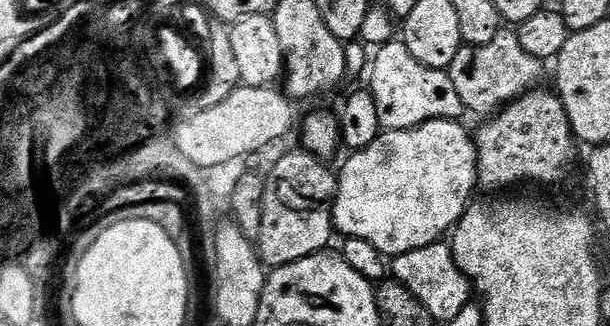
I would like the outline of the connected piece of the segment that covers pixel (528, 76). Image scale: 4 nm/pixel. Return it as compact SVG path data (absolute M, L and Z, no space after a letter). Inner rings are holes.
M504 28L490 44L481 46L461 45L458 56L448 65L450 80L454 80L454 88L458 96L462 96L465 111L480 116L491 116L510 105L516 98L527 94L529 90L541 85L540 77L544 74L545 63L533 56L520 42L519 33Z

